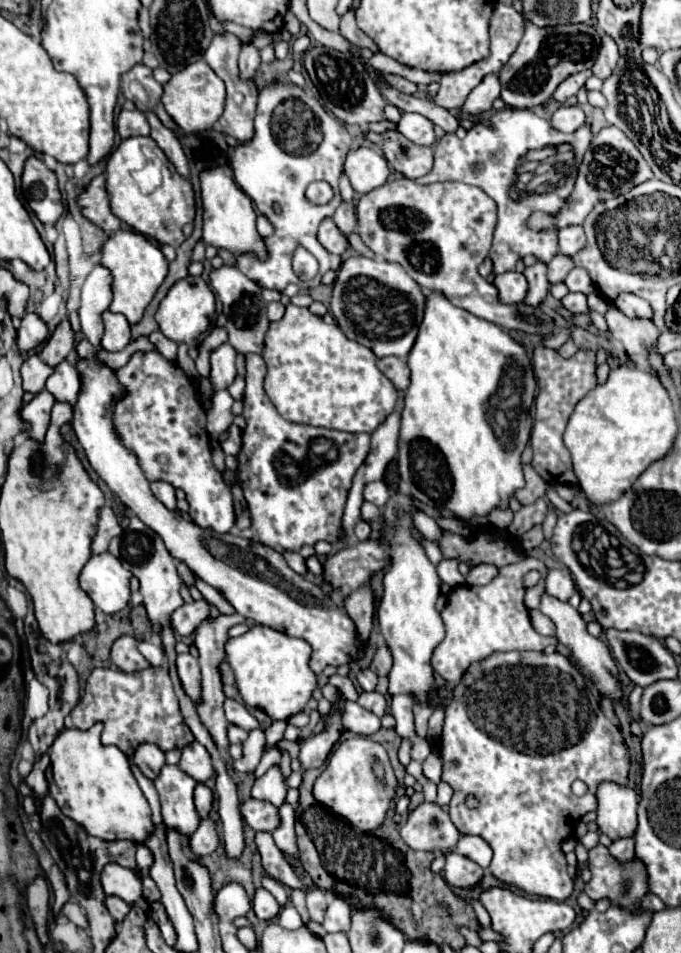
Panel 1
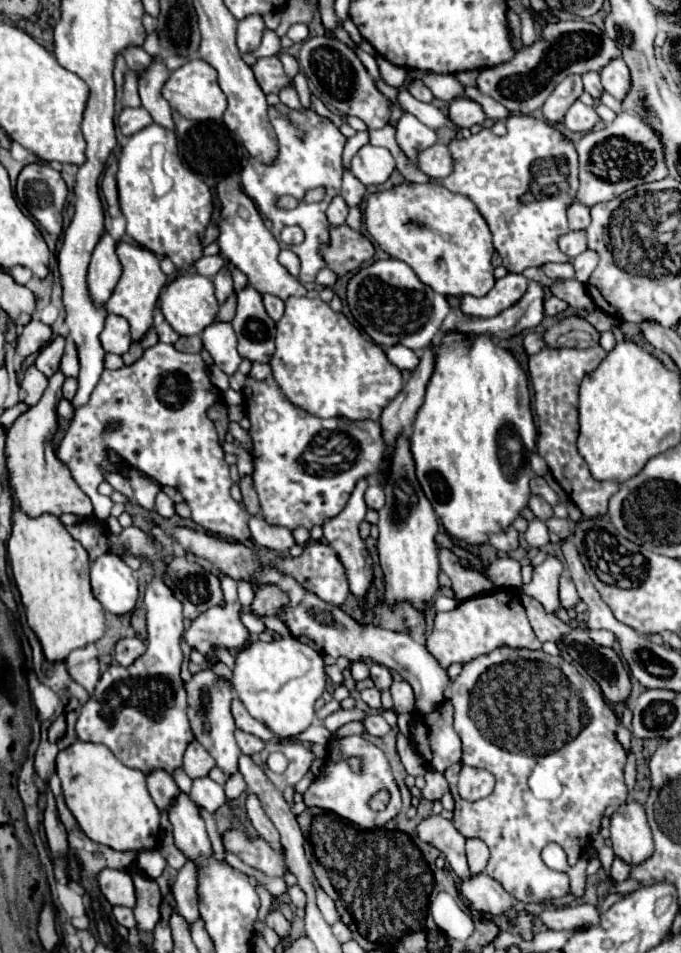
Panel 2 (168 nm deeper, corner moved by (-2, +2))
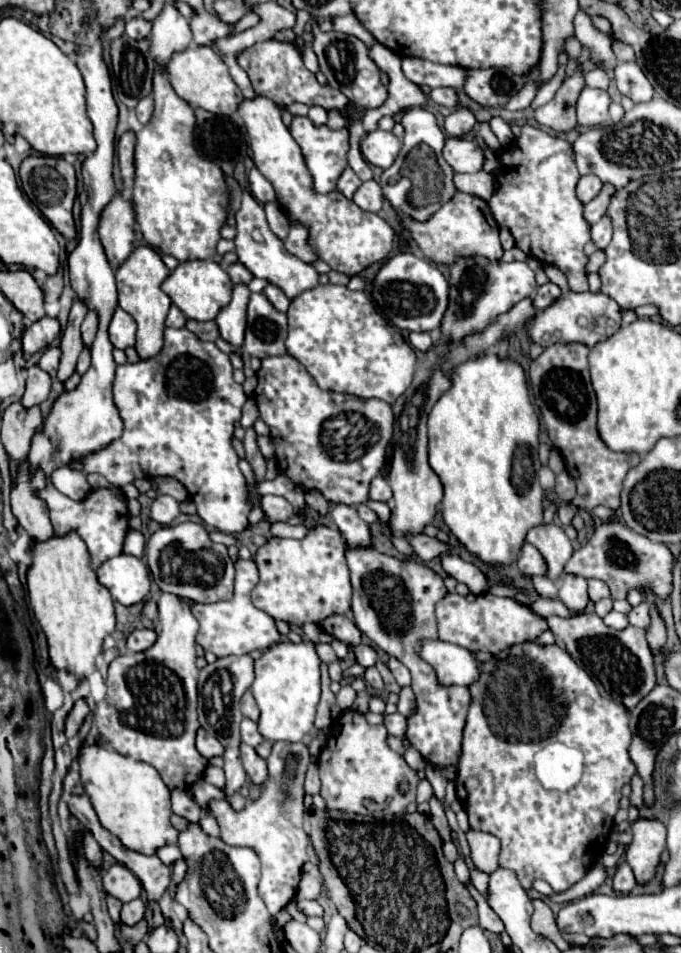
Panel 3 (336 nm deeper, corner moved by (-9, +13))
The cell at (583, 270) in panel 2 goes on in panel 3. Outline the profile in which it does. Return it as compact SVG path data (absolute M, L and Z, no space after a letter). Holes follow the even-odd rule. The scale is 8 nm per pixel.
M605 214L597 224L593 224L591 228L591 238L597 244L597 248L607 248L607 244L611 242L611 234L613 234L613 226L611 226L611 218Z

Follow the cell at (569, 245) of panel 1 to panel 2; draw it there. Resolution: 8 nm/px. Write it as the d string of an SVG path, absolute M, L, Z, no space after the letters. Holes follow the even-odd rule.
M574 201L568 209L568 225L570 225L570 231L584 231L590 225L590 209Z

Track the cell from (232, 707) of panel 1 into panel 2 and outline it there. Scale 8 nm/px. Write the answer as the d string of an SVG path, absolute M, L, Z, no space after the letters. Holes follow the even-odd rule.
M234 699L234 701L232 701L232 717L234 717L238 729L256 735L256 737L260 737L262 741L276 741L274 735L270 733L270 729L266 729L266 725L262 725L260 721L256 721L256 719L246 711L246 707L242 705L240 699Z

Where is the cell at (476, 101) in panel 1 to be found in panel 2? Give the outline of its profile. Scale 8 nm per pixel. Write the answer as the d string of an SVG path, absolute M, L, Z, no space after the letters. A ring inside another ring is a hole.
M458 97L450 103L450 121L458 127L472 127L472 125L482 125L486 121L486 113L480 103L468 97Z

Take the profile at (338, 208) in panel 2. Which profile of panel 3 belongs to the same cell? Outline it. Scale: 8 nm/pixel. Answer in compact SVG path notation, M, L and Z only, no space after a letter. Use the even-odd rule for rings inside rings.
M347 166L347 168L343 170L343 174L339 176L339 180L337 180L337 190L339 190L341 194L345 194L347 198L351 198L359 186L361 186L359 176Z

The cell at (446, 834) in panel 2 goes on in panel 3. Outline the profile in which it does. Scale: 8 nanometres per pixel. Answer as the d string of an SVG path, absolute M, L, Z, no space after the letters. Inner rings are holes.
M467 858L467 866L469 866L469 872L471 872L471 882L473 882L473 886L479 890L481 896L487 898L487 892L489 892L489 876L483 874L483 872L479 872L469 858Z

